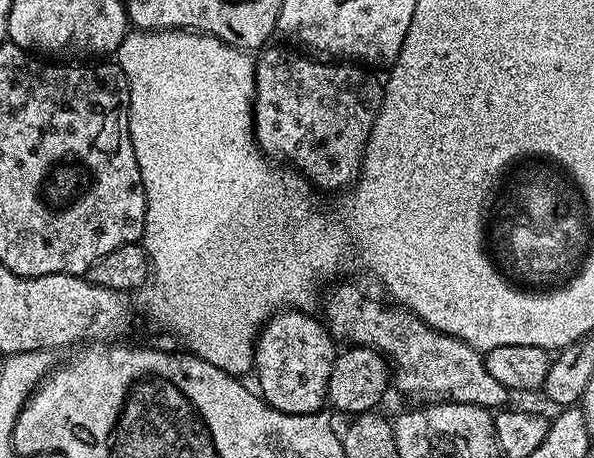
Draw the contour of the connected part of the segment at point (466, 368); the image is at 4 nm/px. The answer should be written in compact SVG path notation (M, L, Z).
M340 280L335 283L327 291L326 297L322 302L322 310L324 306L324 314L322 313L323 321L326 323L329 334L336 339L340 344L351 344L353 346L369 346L371 350L376 350L380 354L383 354L388 359L389 363L394 367L394 386L400 390L405 390L408 394L429 394L429 399L432 400L447 400L449 402L465 402L466 404L474 404L475 406L487 406L489 408L504 408L509 405L508 398L510 398L510 392L502 384L498 384L498 380L494 380L494 376L490 376L490 372L486 372L486 364L484 363L481 351L474 349L472 346L466 345L462 340L458 340L454 336L449 334L443 334L438 332L434 328L430 328L430 324L423 322L417 314L411 314L409 310L405 310L403 306L397 306L395 304L389 304L387 301L379 302L376 298L367 298L364 295L364 290L356 282L344 282L348 280Z

